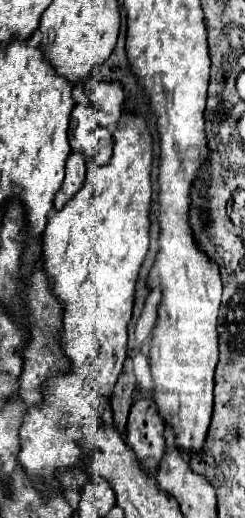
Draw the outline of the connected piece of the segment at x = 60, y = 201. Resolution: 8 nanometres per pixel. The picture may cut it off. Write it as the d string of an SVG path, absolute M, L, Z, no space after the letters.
M72 152L66 160L66 178L54 196L56 210L62 210L62 206L70 198L74 198L74 194L84 186L84 178L86 178L86 158L84 158L84 154Z

